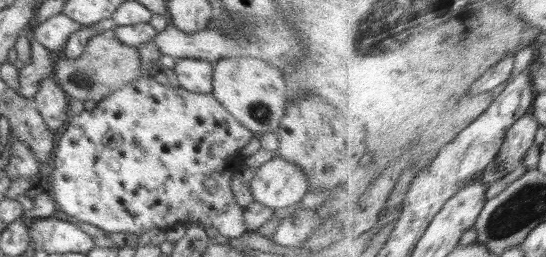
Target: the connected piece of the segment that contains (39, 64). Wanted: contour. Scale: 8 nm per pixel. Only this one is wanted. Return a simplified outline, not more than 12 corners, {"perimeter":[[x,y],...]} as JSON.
{"perimeter":[[24,29],[31,62],[19,65],[19,92],[30,99],[54,75],[55,56]]}

